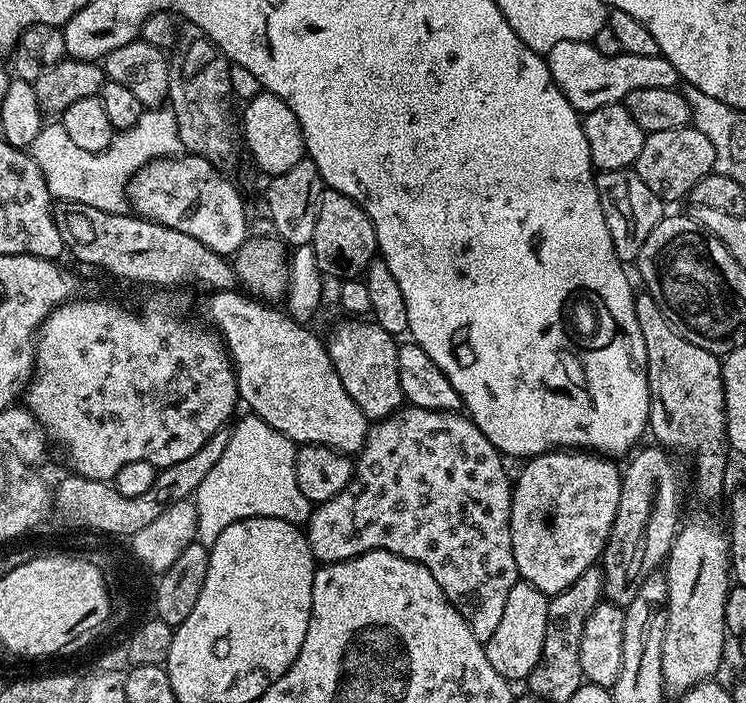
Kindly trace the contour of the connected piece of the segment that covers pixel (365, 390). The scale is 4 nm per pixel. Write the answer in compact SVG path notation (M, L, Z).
M352 318L347 322L349 324L334 329L332 337L327 337L330 362L338 378L342 378L346 394L354 398L369 421L387 420L405 403L402 382L398 382L397 337L386 334L386 330L382 330L374 322L365 322L360 318Z

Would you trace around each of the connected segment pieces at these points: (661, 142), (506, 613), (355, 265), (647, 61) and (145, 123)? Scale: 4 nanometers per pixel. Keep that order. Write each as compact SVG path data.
M694 126L678 130L658 130L649 132L642 142L642 154L638 154L634 170L659 200L671 202L689 195L695 184L702 182L714 171L716 166L716 151L714 142L702 134Z
M517 579L514 586L510 586L510 594L506 597L506 607L502 610L502 619L494 630L494 638L490 638L484 645L486 658L490 658L490 666L502 674L502 678L509 682L527 681L528 675L538 666L542 658L542 642L546 642L546 618L548 617L549 597L542 590L527 584L525 580Z
M325 191L318 206L311 246L317 256L317 266L323 275L342 280L359 280L367 273L370 262L377 259L376 231L370 218L346 194Z
M586 40L558 42L558 46L546 53L546 59L554 82L562 94L566 94L570 106L574 106L581 114L593 112L607 104L619 104L634 90L676 88L681 83L678 70L670 66L665 56L607 56L597 50L595 43Z
M171 107L149 108L130 130L113 135L112 145L102 152L78 150L66 135L63 123L45 123L30 147L32 161L46 180L48 193L57 201L74 202L98 210L123 213L129 207L128 184L140 168L151 160L176 158L184 152L178 134L178 122Z

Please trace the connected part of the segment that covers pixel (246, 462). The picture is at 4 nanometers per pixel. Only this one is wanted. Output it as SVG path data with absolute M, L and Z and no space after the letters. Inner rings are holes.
M245 414L238 420L231 425L226 451L222 458L218 458L210 474L202 478L202 486L198 486L194 497L198 510L196 540L207 548L212 548L214 542L218 542L218 534L222 534L226 526L234 526L234 522L246 518L282 518L291 524L304 526L314 507L306 494L298 490L297 445L260 416Z

